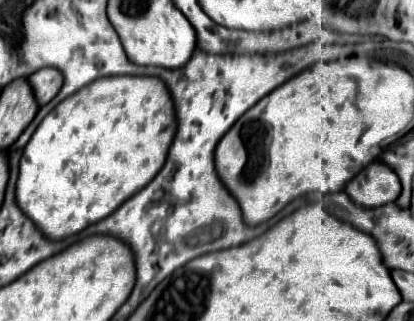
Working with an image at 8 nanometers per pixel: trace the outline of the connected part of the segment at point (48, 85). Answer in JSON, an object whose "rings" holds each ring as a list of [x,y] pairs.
{"rings":[[[51,67],[39,69],[37,73],[33,73],[29,77],[29,85],[33,89],[33,95],[39,103],[39,107],[43,107],[59,93],[59,89],[63,85],[63,75],[59,75],[59,71],[51,69]]]}

